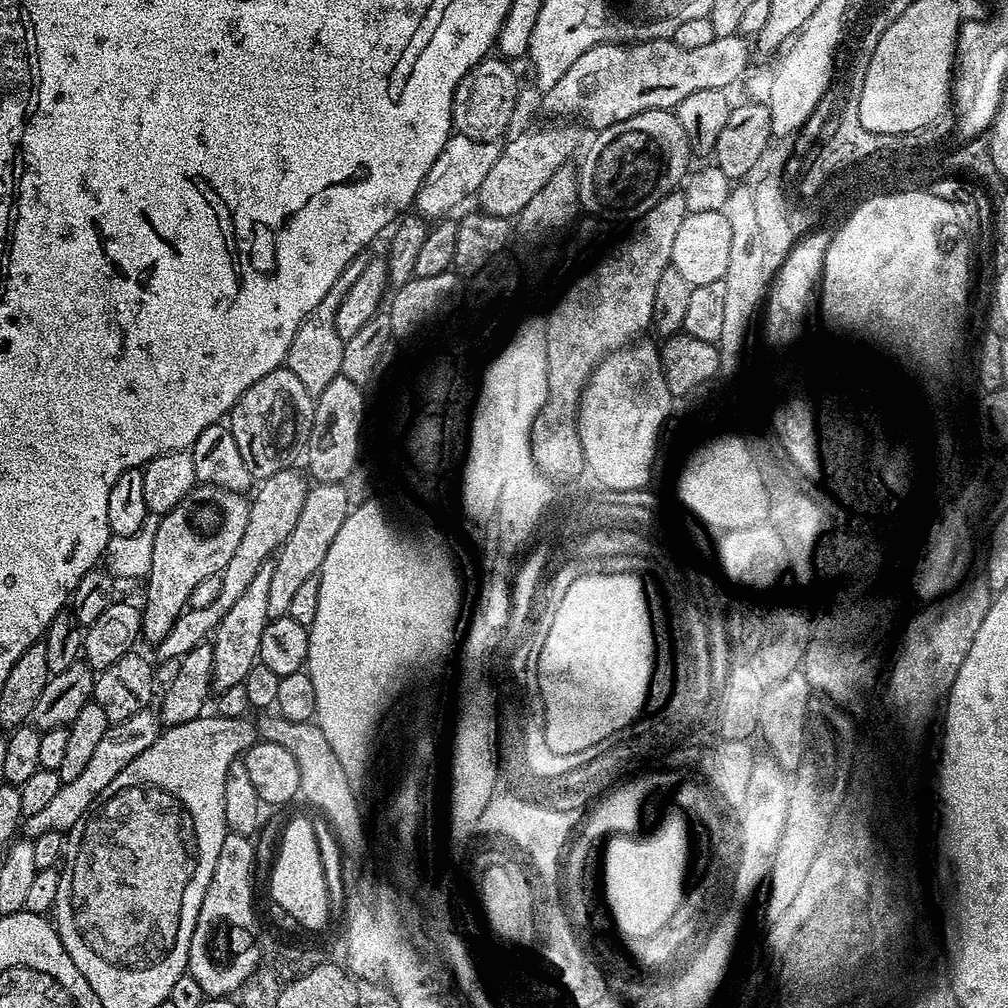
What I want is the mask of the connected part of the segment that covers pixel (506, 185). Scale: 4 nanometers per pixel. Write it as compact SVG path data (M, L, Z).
M564 118L548 123L552 124L544 124L541 128L528 128L525 132L518 133L508 145L505 143L501 147L498 162L490 166L479 188L479 211L490 216L519 217L520 211L528 205L530 198L534 198L534 194L546 184L553 173L567 163L572 158L570 156L577 155L581 147L580 132L575 128L577 125Z

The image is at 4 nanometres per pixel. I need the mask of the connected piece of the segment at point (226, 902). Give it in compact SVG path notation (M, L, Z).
M229 832L222 842L222 850L218 850L218 862L214 862L214 874L210 874L210 886L206 886L206 898L202 898L202 910L198 910L188 951L187 975L192 976L194 982L198 982L205 997L228 998L239 993L251 981L248 979L251 978L252 971L260 964L256 912L252 909L255 852L256 844L249 837L237 832Z

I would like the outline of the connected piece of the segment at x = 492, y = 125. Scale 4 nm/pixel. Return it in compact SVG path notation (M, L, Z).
M487 56L459 80L452 95L452 126L460 136L475 141L497 141L510 122L516 102L516 76L505 59Z

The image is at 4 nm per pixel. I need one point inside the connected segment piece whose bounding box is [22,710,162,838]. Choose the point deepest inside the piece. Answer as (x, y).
(123, 742)

